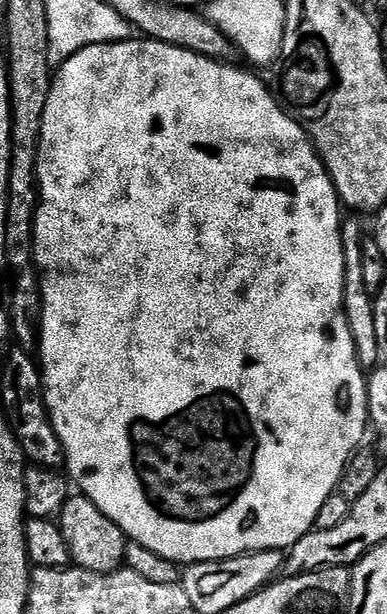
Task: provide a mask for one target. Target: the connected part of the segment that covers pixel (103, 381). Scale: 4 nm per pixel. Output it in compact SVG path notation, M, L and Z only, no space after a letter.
M130 39L117 41L114 45L92 45L79 50L71 59L67 59L56 70L51 87L51 95L47 95L47 111L43 111L43 127L41 142L37 152L37 184L41 202L37 204L35 227L33 228L33 259L37 263L37 272L41 278L41 335L39 338L39 368L41 385L45 388L45 406L53 424L55 435L59 435L59 443L63 443L65 452L64 468L69 469L68 476L72 484L77 485L80 492L107 519L115 522L125 533L129 541L137 541L155 555L163 555L163 559L171 559L182 567L198 565L204 561L226 561L229 557L239 557L243 553L258 553L268 549L282 551L292 550L296 541L303 539L317 523L319 510L332 493L337 492L343 471L354 453L362 448L361 441L367 437L369 424L369 408L365 394L366 374L357 362L355 343L351 339L351 327L345 314L345 252L341 227L343 224L343 206L337 200L337 192L333 180L325 169L325 164L318 157L313 142L302 131L301 125L295 123L281 109L280 100L256 77L248 68L236 69L233 65L225 65L224 60L213 60L165 42L148 39Z

